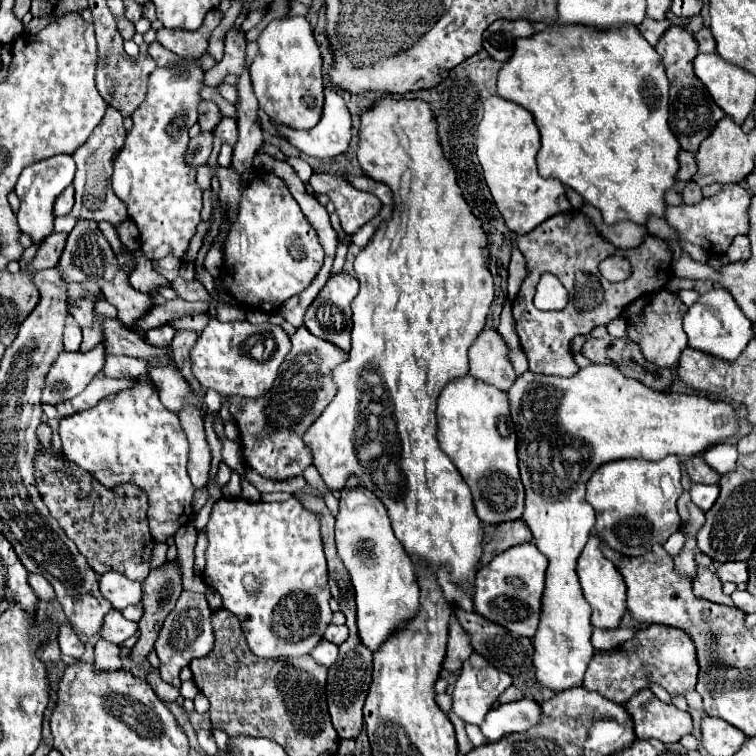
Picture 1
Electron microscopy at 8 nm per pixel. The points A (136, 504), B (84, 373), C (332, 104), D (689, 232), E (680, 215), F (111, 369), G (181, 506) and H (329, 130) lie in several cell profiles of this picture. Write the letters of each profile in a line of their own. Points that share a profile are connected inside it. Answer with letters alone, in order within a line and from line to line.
A
B
C H
D E
F
G

